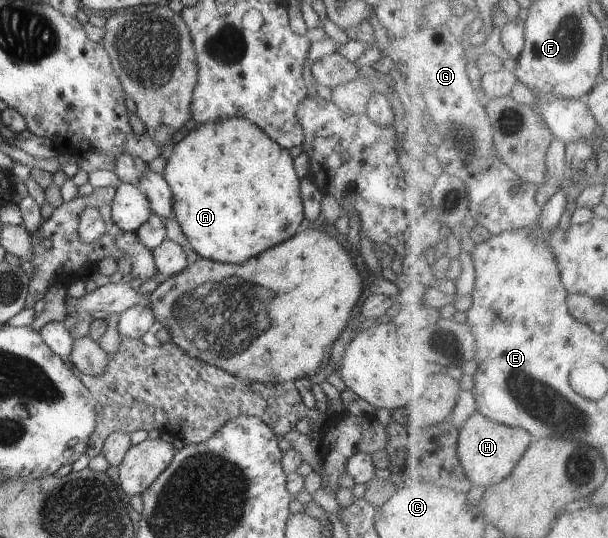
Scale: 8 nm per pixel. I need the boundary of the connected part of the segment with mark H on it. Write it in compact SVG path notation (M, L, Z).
M479 411L461 428L459 452L470 479L475 485L489 488L514 473L535 440L535 435L526 428L501 424Z

